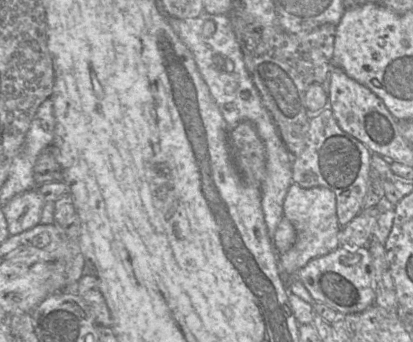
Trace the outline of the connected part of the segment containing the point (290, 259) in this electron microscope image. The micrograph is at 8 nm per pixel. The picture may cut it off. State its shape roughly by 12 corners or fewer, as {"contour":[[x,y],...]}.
{"contour":[[292,183],[283,215],[296,241],[281,272],[341,247],[335,194]]}

